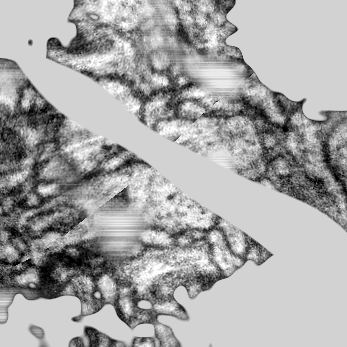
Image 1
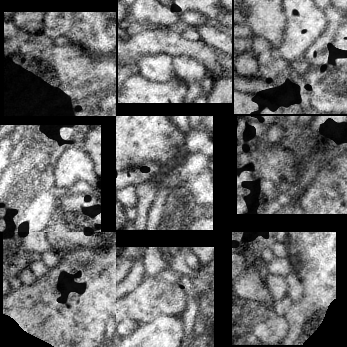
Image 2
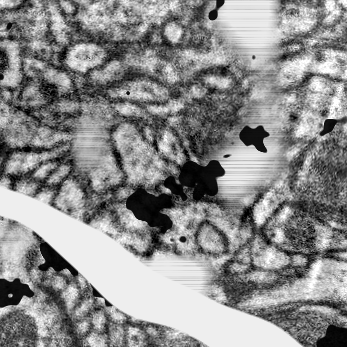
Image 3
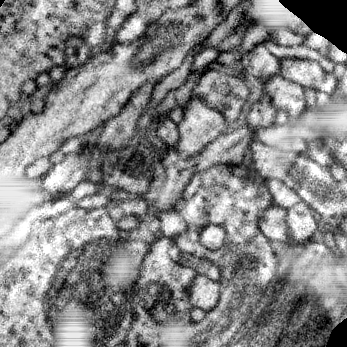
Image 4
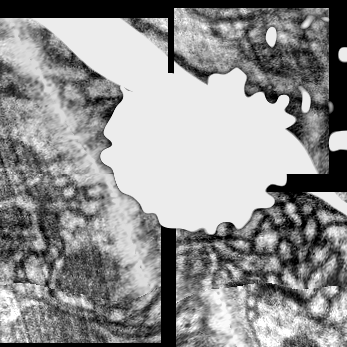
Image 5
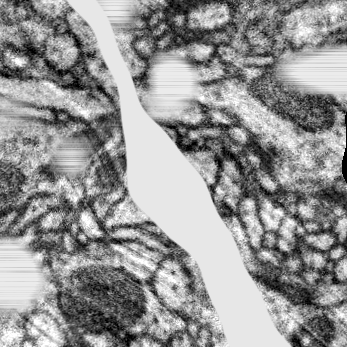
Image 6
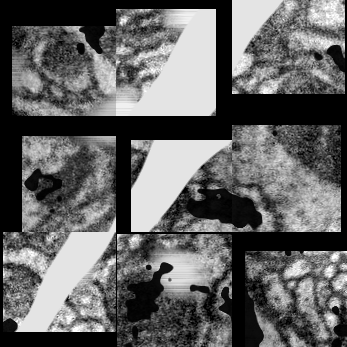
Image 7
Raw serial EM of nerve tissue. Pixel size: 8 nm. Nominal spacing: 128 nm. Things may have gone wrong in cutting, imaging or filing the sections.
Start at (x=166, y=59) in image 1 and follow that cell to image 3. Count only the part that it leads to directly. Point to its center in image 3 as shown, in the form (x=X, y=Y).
(x=104, y=175)

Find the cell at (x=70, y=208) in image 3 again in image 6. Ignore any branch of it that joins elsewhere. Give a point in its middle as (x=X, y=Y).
(x=287, y=236)

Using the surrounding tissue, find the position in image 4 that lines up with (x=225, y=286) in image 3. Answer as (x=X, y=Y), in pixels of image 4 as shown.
(x=245, y=266)

